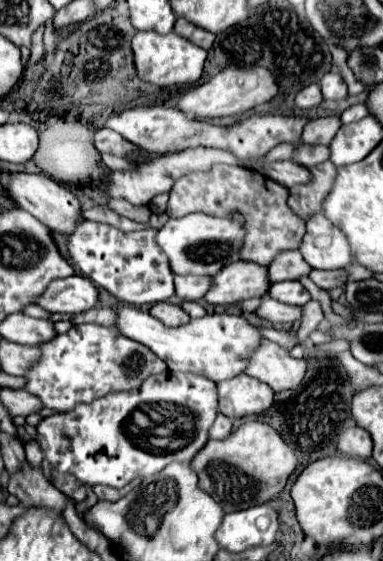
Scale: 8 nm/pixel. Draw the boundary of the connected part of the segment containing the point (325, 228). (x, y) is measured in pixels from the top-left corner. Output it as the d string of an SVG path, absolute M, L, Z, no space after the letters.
M322 213L306 221L306 235L298 247L312 269L342 269L350 263L350 245Z

